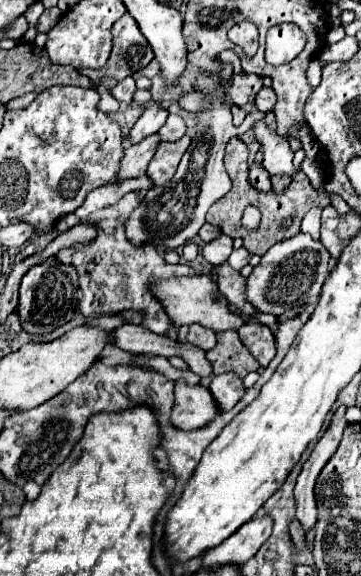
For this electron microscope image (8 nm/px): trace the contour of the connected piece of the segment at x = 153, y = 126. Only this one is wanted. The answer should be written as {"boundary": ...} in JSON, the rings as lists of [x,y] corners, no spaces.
{"boundary":[[[149,103],[143,111],[143,115],[139,117],[139,121],[133,125],[131,133],[129,133],[129,143],[139,143],[141,139],[145,139],[147,135],[153,135],[161,129],[161,125],[165,123],[169,111],[163,109],[159,103]]]}

